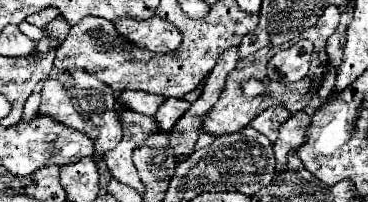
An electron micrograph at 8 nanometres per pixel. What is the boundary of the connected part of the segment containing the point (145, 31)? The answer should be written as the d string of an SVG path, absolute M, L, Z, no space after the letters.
M121 17L113 25L127 41L149 49L151 53L175 53L181 45L179 29L161 17L151 17L147 21Z

